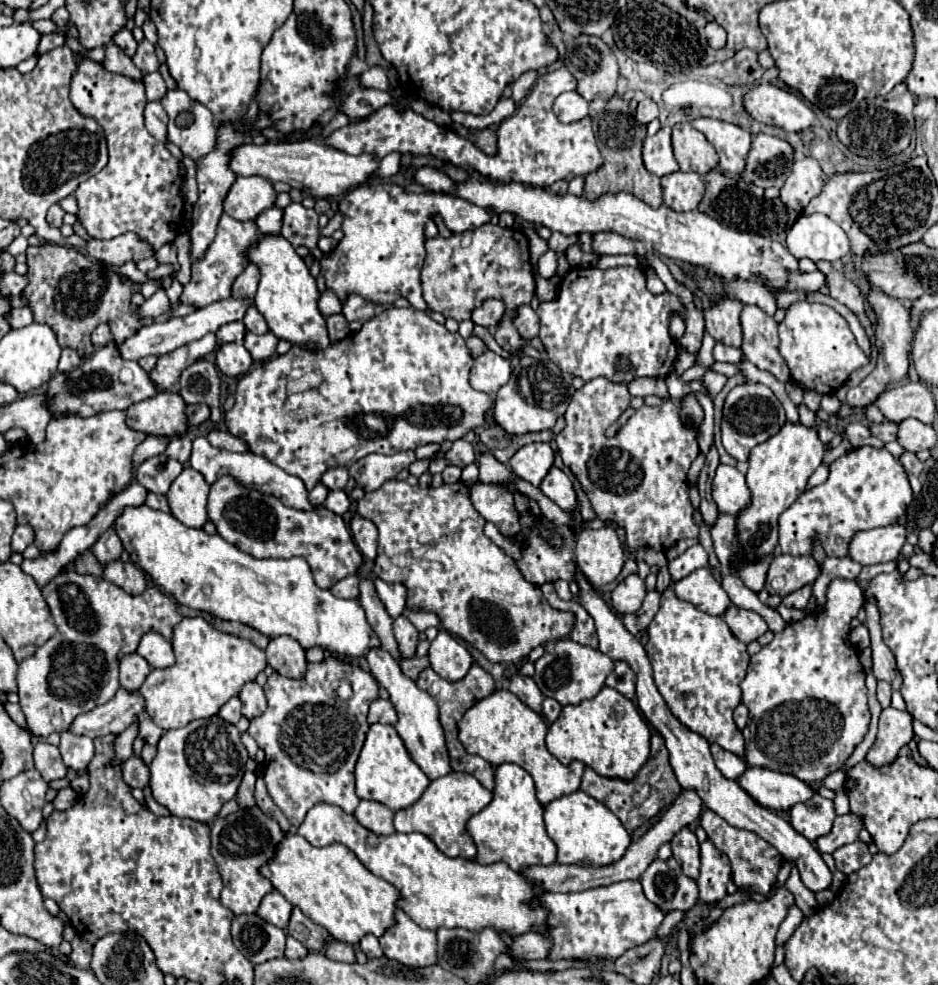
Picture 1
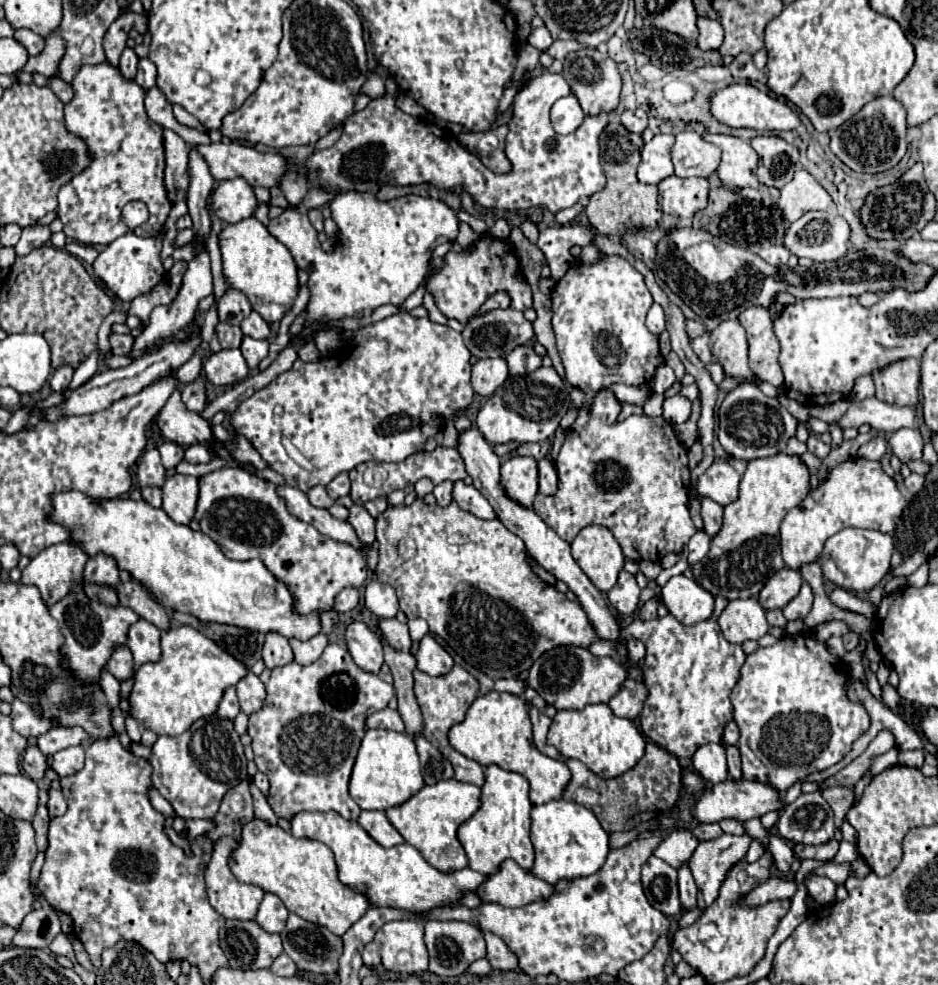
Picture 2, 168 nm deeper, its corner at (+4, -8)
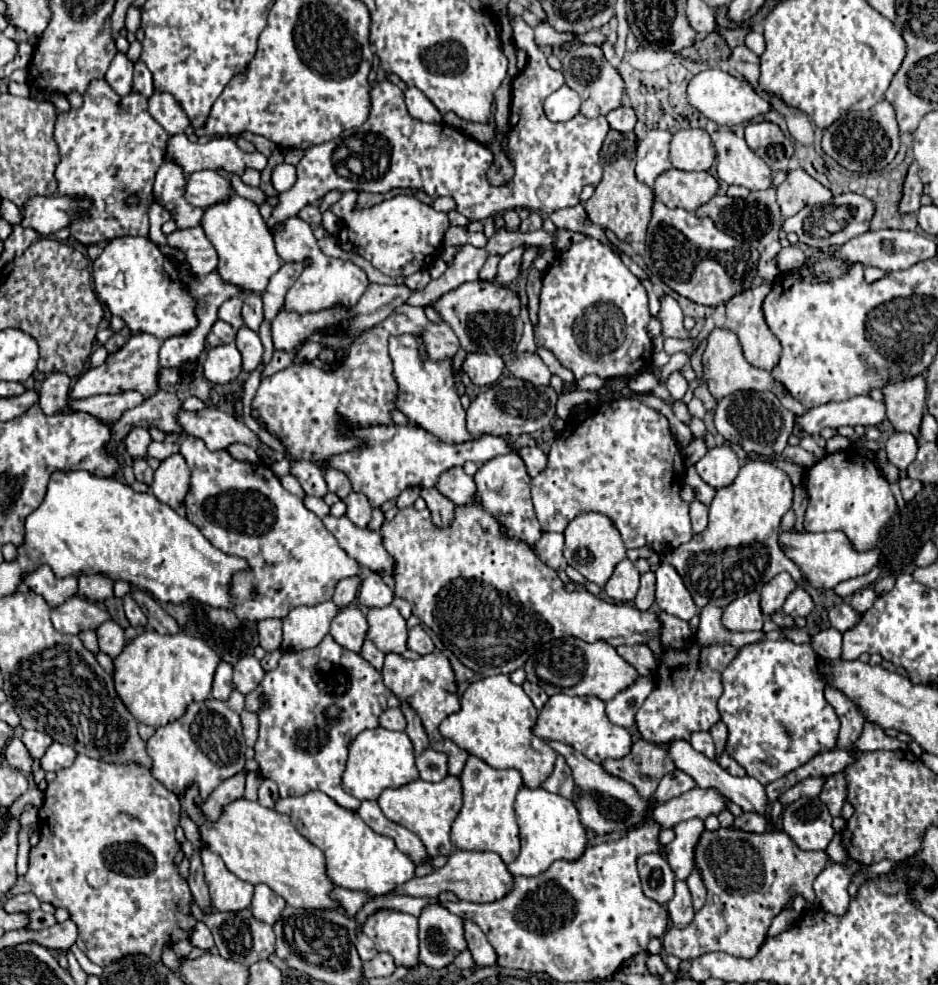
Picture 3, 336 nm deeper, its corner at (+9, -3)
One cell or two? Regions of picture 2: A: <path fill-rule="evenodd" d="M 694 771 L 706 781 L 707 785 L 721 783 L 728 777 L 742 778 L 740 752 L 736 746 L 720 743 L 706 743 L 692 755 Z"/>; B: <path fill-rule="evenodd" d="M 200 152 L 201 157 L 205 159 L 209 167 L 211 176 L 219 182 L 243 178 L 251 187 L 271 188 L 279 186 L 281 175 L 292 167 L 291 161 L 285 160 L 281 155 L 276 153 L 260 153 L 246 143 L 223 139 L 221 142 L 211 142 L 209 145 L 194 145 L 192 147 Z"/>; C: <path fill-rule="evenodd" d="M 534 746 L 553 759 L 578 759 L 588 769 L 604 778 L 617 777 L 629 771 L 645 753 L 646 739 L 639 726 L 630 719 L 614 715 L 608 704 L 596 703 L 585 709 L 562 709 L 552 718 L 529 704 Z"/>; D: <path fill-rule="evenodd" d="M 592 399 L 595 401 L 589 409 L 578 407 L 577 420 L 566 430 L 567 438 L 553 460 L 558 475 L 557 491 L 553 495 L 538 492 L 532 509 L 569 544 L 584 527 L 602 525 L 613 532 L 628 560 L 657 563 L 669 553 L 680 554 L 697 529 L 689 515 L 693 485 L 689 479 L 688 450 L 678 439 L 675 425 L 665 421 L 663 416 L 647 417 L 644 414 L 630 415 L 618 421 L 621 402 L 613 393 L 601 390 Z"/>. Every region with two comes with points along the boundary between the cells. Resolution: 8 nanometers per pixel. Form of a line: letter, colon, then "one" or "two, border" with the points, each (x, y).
A: two, border (724, 746), (725, 762), (729, 776)
B: one
C: two, border (552, 718), (545, 740), (560, 753), (563, 759)
D: one

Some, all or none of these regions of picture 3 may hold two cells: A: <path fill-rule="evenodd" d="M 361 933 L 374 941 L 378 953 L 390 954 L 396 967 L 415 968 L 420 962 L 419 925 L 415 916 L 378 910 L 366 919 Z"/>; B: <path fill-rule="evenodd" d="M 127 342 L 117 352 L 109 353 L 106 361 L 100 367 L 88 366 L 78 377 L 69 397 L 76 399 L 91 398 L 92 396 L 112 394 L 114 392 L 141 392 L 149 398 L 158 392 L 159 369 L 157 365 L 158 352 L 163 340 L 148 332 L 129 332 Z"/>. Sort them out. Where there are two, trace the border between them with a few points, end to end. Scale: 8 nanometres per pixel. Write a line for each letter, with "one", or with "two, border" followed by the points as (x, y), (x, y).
A: one
B: one

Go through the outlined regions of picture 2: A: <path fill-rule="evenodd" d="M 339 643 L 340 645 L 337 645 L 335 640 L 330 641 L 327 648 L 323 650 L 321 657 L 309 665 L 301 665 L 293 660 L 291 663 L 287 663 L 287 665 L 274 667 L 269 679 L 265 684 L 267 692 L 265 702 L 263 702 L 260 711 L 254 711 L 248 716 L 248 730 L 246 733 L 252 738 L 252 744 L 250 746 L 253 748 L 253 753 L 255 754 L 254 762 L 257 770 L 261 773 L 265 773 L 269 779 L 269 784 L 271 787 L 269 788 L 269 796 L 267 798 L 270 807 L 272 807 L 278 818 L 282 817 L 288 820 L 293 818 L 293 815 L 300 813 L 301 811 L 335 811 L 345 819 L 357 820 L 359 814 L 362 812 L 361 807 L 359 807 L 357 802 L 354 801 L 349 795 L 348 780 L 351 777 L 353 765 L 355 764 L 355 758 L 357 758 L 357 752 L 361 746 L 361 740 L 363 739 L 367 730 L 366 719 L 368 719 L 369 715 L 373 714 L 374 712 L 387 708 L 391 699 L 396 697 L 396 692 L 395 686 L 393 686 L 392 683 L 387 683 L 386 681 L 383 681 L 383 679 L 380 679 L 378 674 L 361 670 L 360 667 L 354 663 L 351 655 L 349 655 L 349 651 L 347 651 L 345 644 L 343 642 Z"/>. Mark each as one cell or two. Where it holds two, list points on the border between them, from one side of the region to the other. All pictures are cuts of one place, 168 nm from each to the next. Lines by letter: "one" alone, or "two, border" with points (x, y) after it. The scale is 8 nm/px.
A: one

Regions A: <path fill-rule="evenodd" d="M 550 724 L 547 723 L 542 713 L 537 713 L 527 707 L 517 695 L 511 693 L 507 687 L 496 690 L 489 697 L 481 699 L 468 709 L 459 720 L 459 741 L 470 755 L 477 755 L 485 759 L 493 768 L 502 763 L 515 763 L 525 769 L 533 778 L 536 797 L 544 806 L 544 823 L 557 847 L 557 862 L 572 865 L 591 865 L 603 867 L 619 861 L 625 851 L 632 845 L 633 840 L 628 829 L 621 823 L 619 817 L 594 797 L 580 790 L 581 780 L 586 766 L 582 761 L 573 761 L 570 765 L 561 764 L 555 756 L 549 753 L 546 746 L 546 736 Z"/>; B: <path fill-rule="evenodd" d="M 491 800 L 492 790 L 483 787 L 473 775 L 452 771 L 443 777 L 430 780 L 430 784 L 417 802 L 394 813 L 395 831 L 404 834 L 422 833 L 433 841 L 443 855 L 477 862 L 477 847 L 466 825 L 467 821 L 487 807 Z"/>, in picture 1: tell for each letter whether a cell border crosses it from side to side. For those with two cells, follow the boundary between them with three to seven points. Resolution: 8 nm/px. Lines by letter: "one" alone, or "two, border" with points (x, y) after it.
A: two, border (579, 790), (559, 796), (544, 806)
B: one

